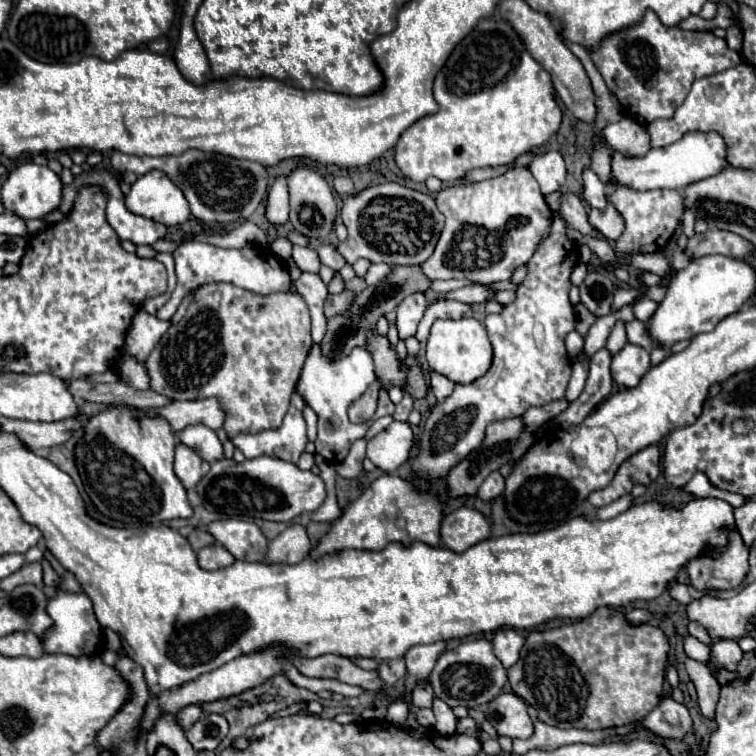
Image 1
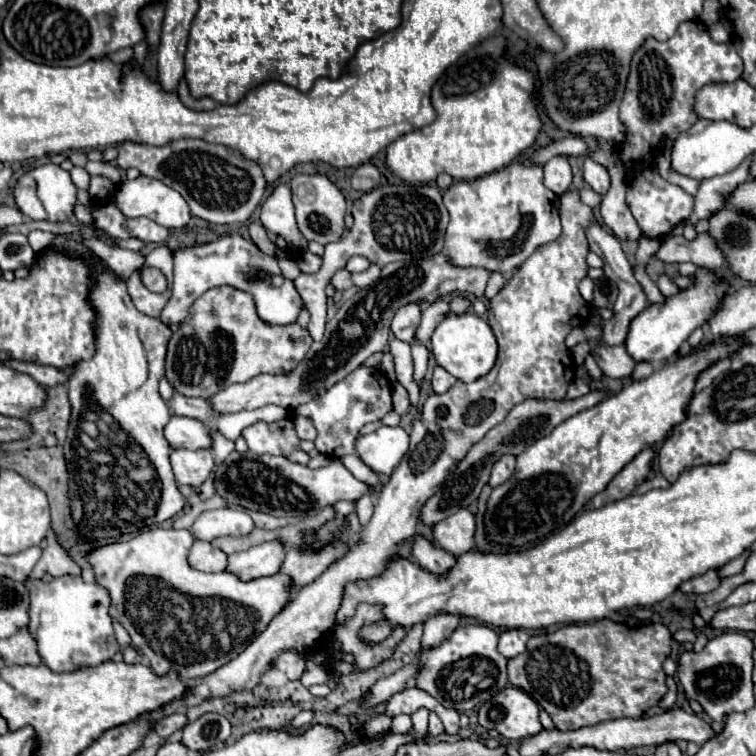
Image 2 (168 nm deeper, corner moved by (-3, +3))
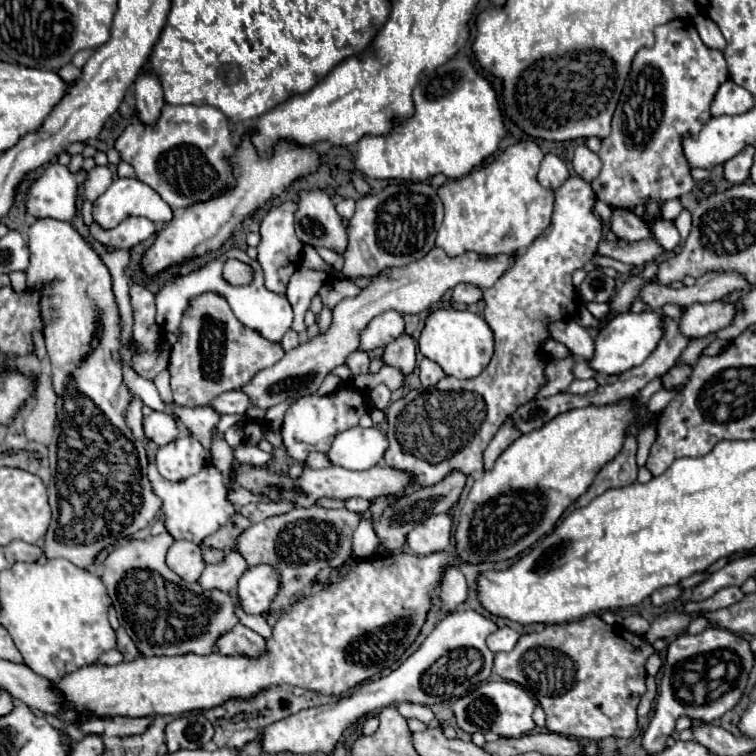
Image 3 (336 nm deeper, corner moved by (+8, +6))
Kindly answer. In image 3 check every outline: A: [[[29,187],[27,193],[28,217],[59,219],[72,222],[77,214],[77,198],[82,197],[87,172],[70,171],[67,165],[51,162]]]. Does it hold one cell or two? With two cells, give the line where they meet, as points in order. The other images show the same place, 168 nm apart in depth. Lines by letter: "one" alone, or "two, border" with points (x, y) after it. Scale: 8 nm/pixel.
A: one

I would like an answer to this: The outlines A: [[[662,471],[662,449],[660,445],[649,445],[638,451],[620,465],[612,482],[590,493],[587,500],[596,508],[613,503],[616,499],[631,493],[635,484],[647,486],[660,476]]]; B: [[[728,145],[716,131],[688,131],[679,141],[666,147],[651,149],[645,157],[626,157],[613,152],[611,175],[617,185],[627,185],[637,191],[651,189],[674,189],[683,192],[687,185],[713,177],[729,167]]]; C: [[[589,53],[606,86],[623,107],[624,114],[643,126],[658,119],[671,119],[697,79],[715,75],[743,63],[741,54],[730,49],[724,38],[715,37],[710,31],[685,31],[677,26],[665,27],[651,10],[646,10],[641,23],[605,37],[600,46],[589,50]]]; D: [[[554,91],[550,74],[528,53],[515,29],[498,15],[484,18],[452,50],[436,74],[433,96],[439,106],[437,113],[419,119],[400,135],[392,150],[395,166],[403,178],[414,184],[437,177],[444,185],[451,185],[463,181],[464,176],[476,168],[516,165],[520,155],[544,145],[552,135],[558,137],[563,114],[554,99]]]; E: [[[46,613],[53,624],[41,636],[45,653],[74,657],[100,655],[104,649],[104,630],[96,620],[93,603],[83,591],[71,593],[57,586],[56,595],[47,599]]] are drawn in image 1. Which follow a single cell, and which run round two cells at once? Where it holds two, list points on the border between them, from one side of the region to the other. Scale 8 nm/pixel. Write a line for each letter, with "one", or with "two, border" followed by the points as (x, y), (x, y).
A: one
B: one
C: one
D: one
E: one

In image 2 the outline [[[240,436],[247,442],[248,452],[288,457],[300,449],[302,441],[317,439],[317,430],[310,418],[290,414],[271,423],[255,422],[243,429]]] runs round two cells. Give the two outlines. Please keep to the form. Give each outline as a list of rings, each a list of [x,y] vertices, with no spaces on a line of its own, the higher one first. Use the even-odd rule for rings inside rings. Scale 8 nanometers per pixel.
[[[284,415],[275,422],[255,422],[243,429],[240,436],[247,442],[248,452],[253,454],[290,456],[300,449],[302,442],[297,436],[294,425],[294,415]]]
[[[294,415],[294,425],[295,430],[297,431],[297,436],[299,436],[299,439],[302,441],[314,441],[317,439],[317,430],[310,418]]]

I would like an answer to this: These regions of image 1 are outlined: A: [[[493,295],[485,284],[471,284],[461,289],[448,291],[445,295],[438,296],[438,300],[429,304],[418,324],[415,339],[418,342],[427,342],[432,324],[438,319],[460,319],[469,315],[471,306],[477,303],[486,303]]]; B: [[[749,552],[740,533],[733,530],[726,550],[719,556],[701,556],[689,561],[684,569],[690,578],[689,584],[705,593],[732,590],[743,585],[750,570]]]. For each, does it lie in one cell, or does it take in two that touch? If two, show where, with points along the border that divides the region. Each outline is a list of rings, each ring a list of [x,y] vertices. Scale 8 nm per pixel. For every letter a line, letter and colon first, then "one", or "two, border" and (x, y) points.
A: two, border (438, 300), (448, 298), (460, 300), (470, 306)
B: one

